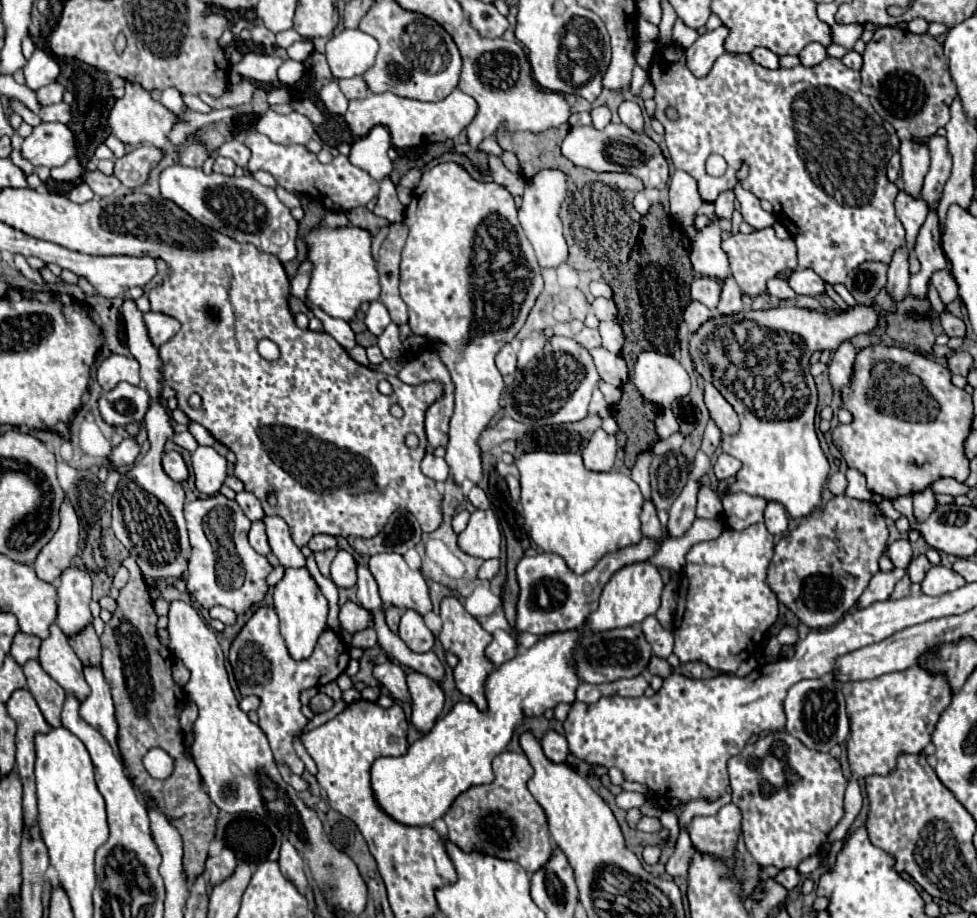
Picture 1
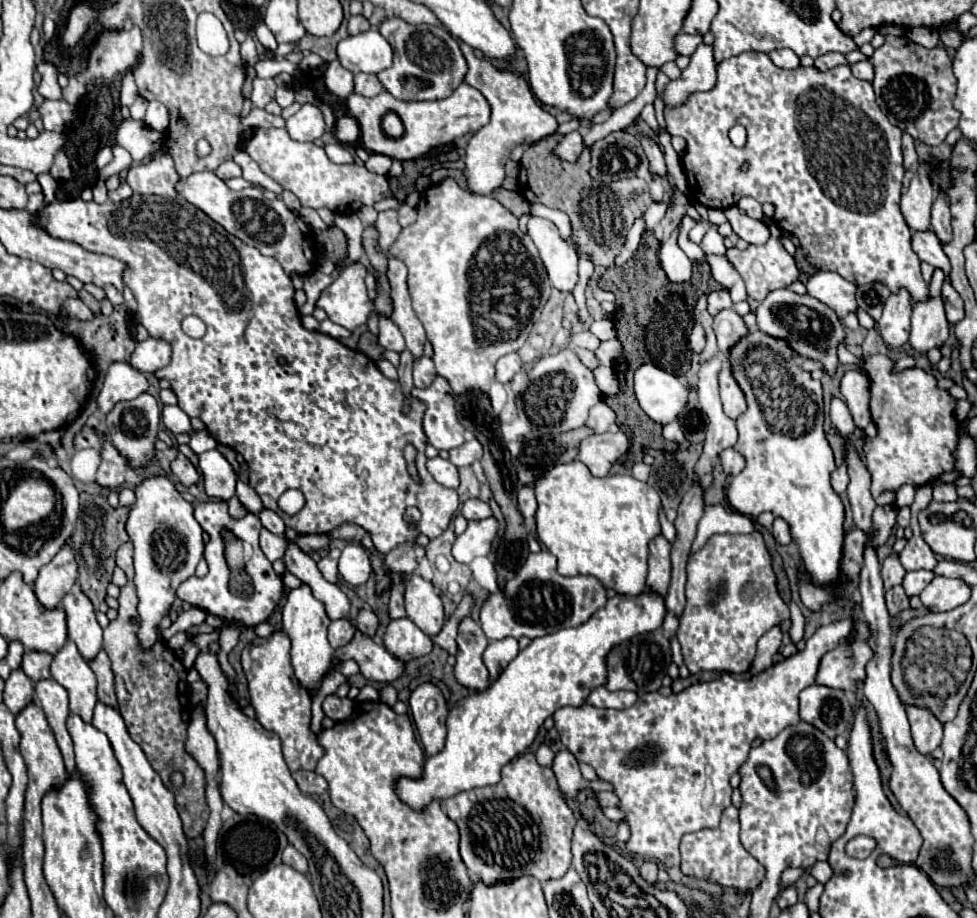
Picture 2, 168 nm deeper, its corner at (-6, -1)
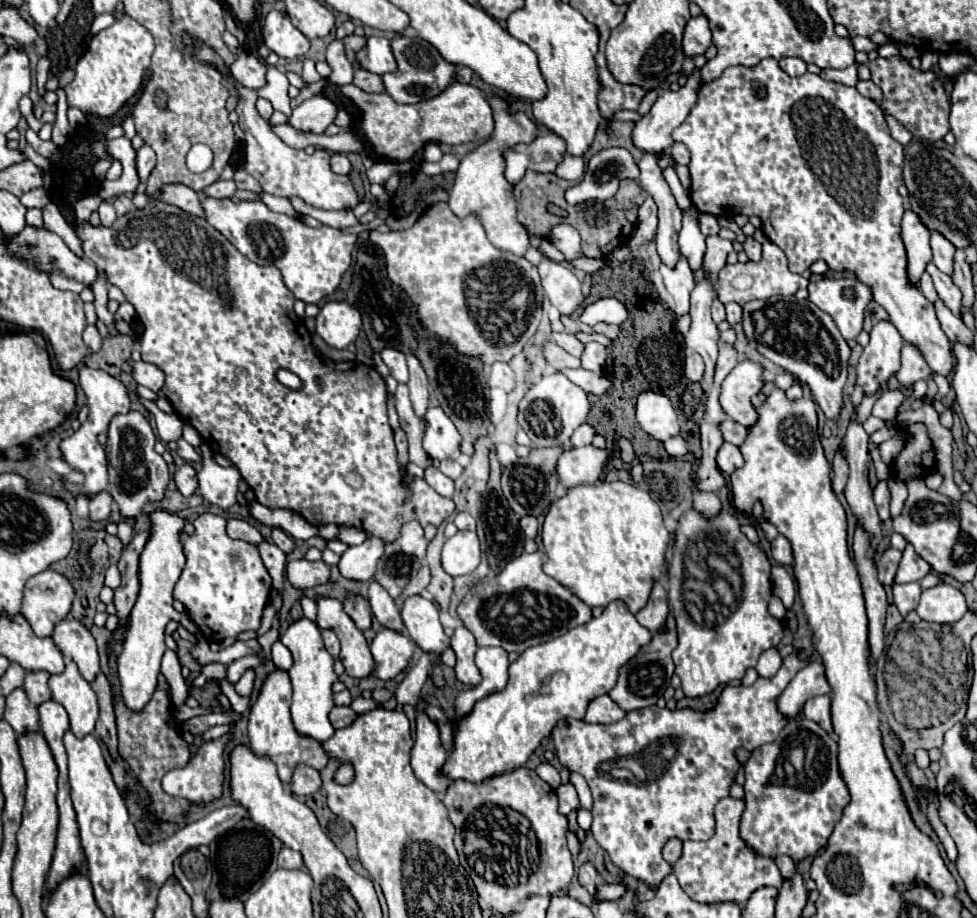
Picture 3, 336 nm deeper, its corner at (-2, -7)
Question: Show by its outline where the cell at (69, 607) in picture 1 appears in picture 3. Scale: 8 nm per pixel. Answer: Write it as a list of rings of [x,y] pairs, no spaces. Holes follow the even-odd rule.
[[[68,617],[66,621],[60,621],[56,625],[52,639],[60,649],[60,653],[64,657],[70,657],[78,665],[80,675],[88,683],[92,683],[100,673],[98,651],[96,651],[96,641],[92,633],[80,621],[74,621],[74,617]]]

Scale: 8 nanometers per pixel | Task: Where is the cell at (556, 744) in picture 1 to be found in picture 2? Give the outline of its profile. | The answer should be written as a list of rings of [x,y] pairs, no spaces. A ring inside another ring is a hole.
[[[562,749],[562,751],[556,753],[556,757],[554,757],[550,769],[554,771],[560,789],[562,789],[566,795],[570,795],[570,797],[576,797],[576,793],[578,793],[582,787],[592,787],[594,791],[613,792],[612,785],[607,782],[586,781],[586,779],[580,775],[578,761],[574,759],[574,755],[572,755],[568,749]]]

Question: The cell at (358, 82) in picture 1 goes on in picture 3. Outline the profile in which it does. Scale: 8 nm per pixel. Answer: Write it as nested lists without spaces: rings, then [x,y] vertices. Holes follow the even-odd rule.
[[[358,69],[354,73],[354,85],[360,87],[362,91],[368,91],[368,93],[382,93],[384,91],[382,77],[376,73],[370,73],[366,69]]]

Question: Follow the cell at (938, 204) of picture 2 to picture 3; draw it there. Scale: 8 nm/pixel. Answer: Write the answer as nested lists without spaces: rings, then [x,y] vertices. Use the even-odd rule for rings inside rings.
[[[932,233],[932,255],[934,255],[934,265],[946,273],[946,275],[952,275],[954,271],[954,245],[950,245],[950,241],[946,241],[944,237],[938,237],[938,233]]]

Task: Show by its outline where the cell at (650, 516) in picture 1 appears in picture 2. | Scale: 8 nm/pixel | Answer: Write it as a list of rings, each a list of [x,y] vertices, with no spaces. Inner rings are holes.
[[[660,533],[650,541],[650,557],[648,557],[648,577],[646,583],[658,591],[660,595],[666,595],[670,587],[670,575],[672,575],[672,563],[670,563],[670,543]]]

